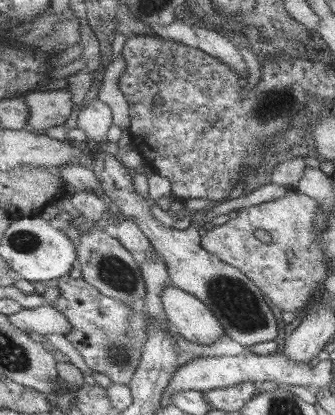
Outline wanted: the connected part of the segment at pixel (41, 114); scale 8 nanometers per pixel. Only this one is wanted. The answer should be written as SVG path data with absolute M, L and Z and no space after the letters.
M60 85L53 91L38 90L28 93L24 98L30 109L28 127L42 135L46 134L42 130L65 126L74 110L72 93Z

